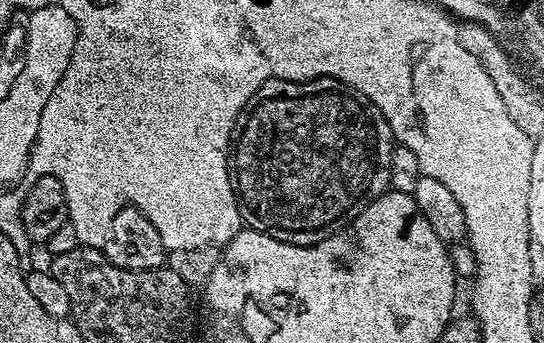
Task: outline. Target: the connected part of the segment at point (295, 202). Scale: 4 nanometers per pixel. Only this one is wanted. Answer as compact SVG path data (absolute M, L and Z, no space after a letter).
M319 76L317 80L265 80L252 97L244 103L238 114L236 124L232 127L230 145L230 176L234 181L236 198L240 205L240 219L247 227L262 234L270 234L282 242L291 244L317 244L337 231L336 223L345 216L351 218L364 209L369 202L389 191L391 150L394 137L388 120L357 88L351 88L333 76Z

